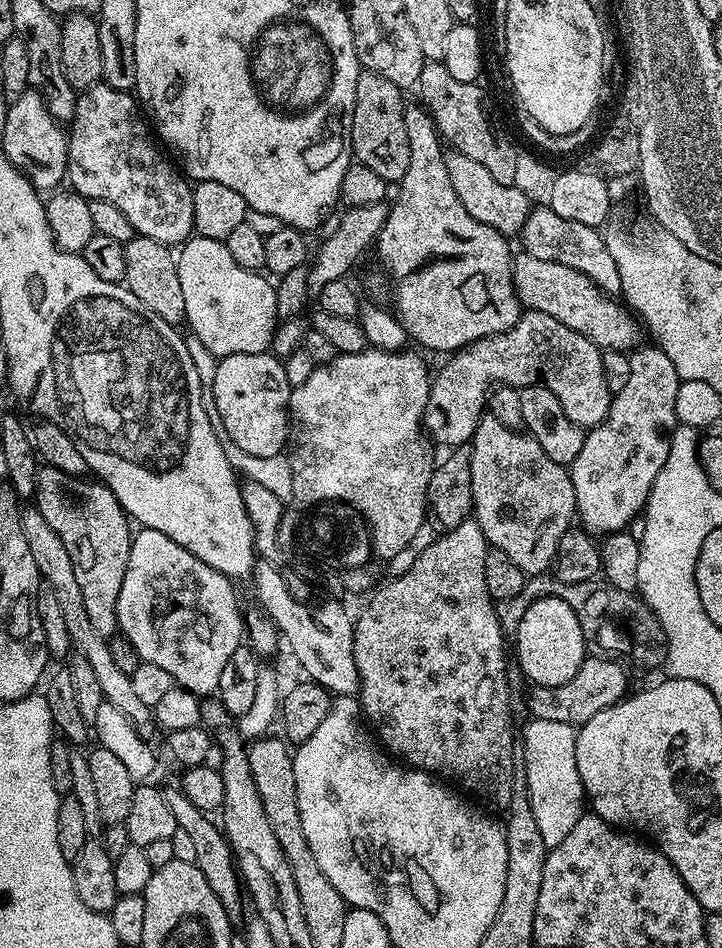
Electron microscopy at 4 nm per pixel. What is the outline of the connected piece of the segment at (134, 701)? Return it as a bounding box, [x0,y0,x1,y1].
[20,506,154,726]

